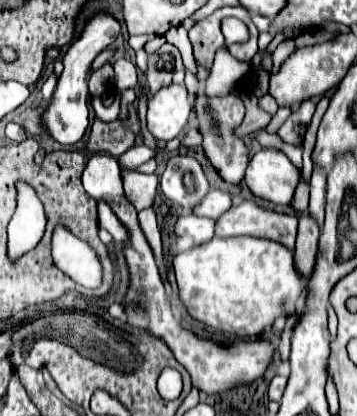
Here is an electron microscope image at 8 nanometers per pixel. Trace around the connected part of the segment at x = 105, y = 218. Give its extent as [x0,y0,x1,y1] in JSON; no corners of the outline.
[97,202,129,244]

